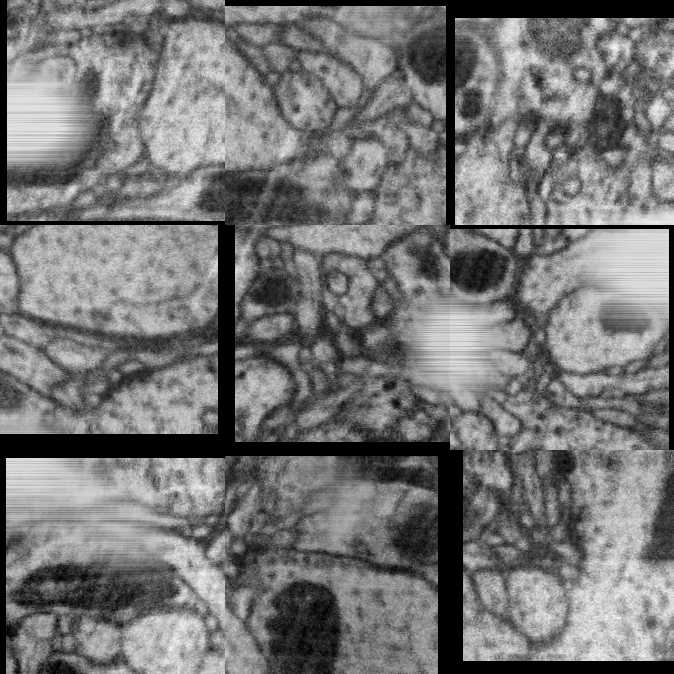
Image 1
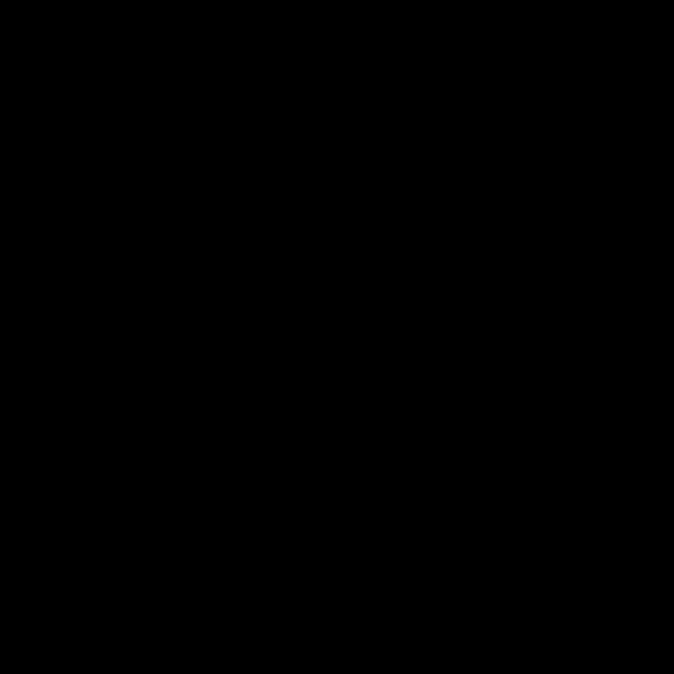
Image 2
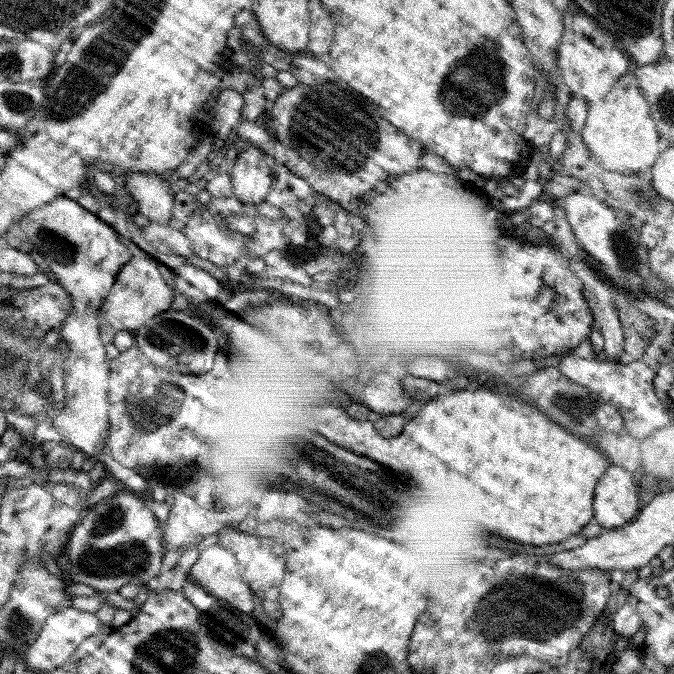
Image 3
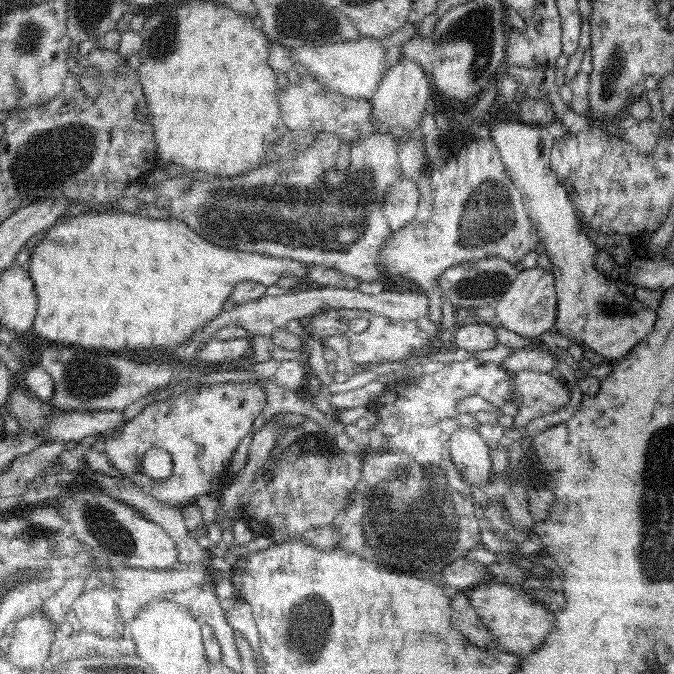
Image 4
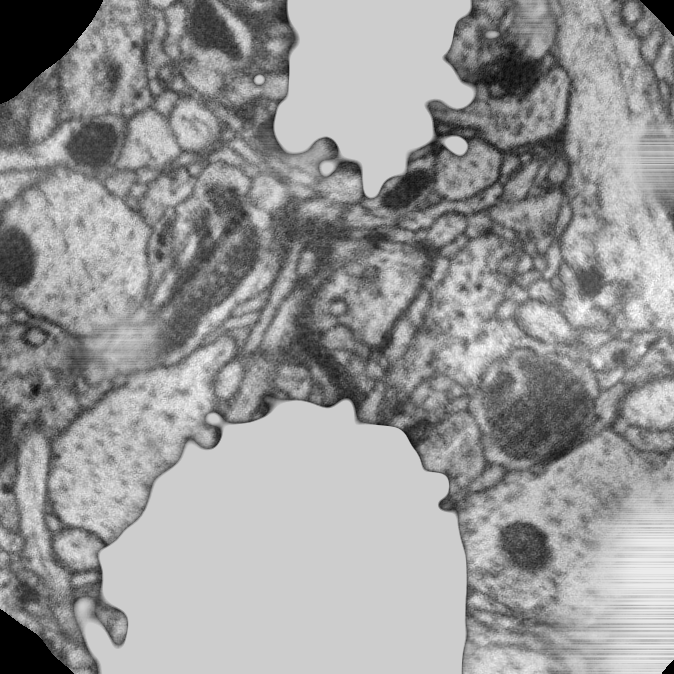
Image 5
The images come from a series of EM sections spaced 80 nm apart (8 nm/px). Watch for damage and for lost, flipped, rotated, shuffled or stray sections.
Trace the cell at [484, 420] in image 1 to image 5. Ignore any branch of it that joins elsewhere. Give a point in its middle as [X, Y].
[546, 322]

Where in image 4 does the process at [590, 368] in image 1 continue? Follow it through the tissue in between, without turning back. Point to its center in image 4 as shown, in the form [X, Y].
[588, 310]

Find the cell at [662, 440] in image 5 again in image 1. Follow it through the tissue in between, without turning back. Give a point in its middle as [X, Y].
[491, 585]

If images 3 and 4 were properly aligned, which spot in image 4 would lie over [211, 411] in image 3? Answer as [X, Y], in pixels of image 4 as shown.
[428, 233]

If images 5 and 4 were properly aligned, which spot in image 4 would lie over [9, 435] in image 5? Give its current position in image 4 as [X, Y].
[57, 172]

